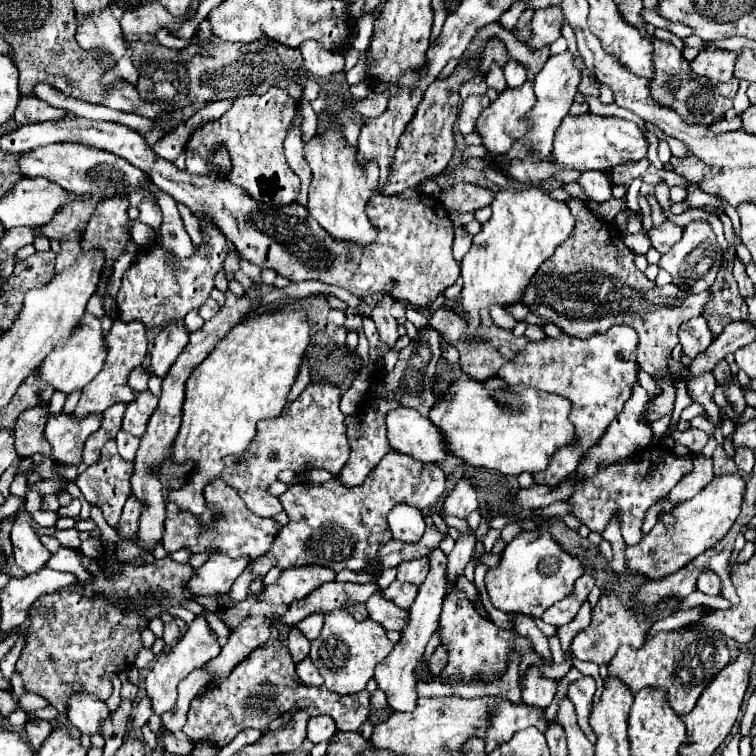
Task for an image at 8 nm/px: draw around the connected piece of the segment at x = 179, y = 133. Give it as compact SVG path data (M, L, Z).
M180 124L172 132L164 134L164 138L160 138L152 148L154 148L154 152L160 152L162 158L174 162L184 152L188 138L190 138L190 132L188 132L186 124Z

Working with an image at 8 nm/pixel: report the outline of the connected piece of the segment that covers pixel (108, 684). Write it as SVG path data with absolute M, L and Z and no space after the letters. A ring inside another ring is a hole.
M170 556L154 560L152 564L134 566L130 560L120 564L120 570L114 572L108 566L102 566L108 576L92 576L88 582L70 584L68 588L62 588L60 592L52 592L48 596L40 596L36 604L30 608L30 626L26 636L26 646L16 662L16 672L22 676L22 682L29 682L29 689L34 694L40 694L50 700L50 704L58 712L66 712L66 702L72 692L88 692L96 694L100 700L108 700L112 692L112 676L120 674L130 668L142 648L142 628L148 626L148 620L152 616L162 616L168 612L168 606L184 604L188 600L194 600L192 592L188 592L188 580L194 572L190 564L178 564Z

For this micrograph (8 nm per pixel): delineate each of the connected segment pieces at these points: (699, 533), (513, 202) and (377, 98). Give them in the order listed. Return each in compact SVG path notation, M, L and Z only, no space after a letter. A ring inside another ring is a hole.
M726 474L714 478L694 498L676 504L670 512L662 512L656 526L648 534L644 534L642 542L638 542L636 546L626 546L624 552L628 572L646 576L648 580L660 580L678 572L690 560L712 548L728 534L736 516L740 514L744 486L746 482L740 474Z
M506 188L494 196L490 220L482 224L482 230L474 236L468 254L460 262L464 278L460 302L472 336L478 336L482 308L508 308L522 300L526 286L530 284L540 264L548 260L564 240L568 240L572 228L574 216L566 204L552 200L540 188Z
M388 91L375 94L371 92L363 101L352 100L351 105L362 116L376 118L387 109L389 93Z

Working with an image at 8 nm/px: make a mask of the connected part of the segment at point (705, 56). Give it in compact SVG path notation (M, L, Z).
M702 50L692 62L692 70L700 76L718 80L718 82L728 82L734 76L734 60L736 52L728 50Z

